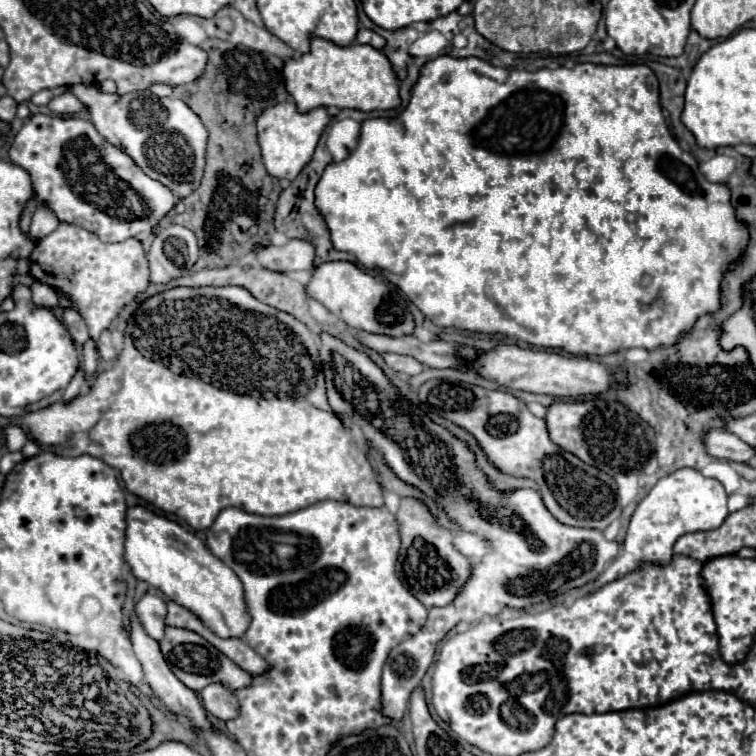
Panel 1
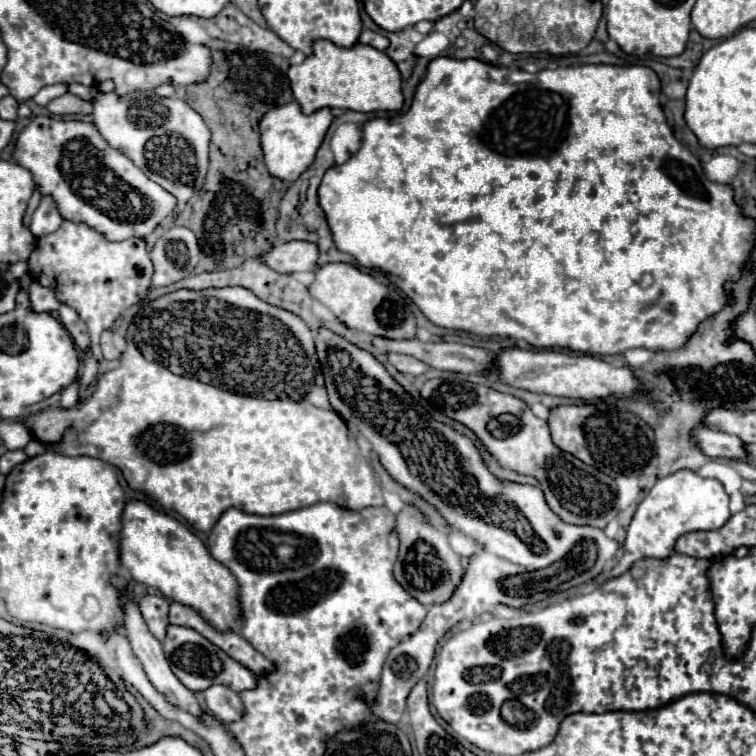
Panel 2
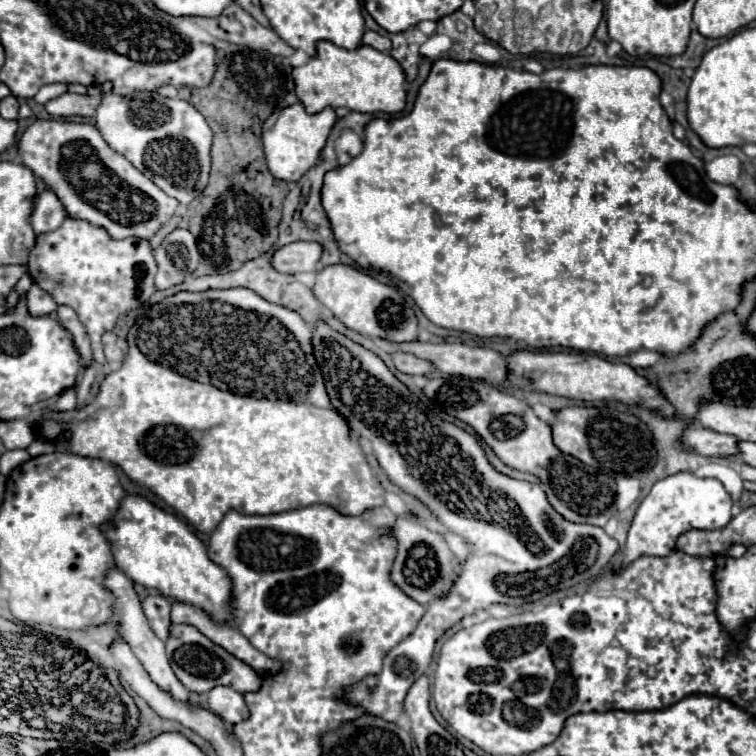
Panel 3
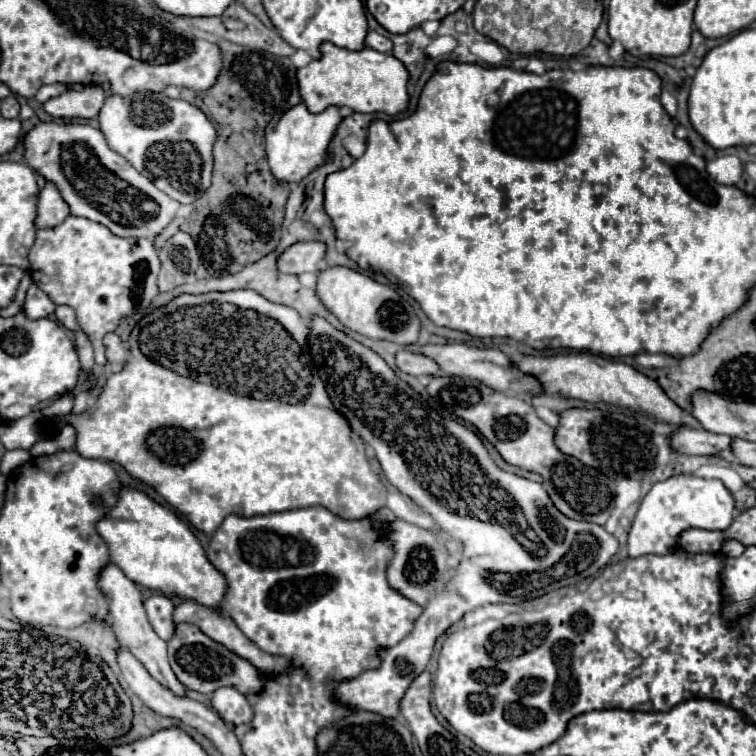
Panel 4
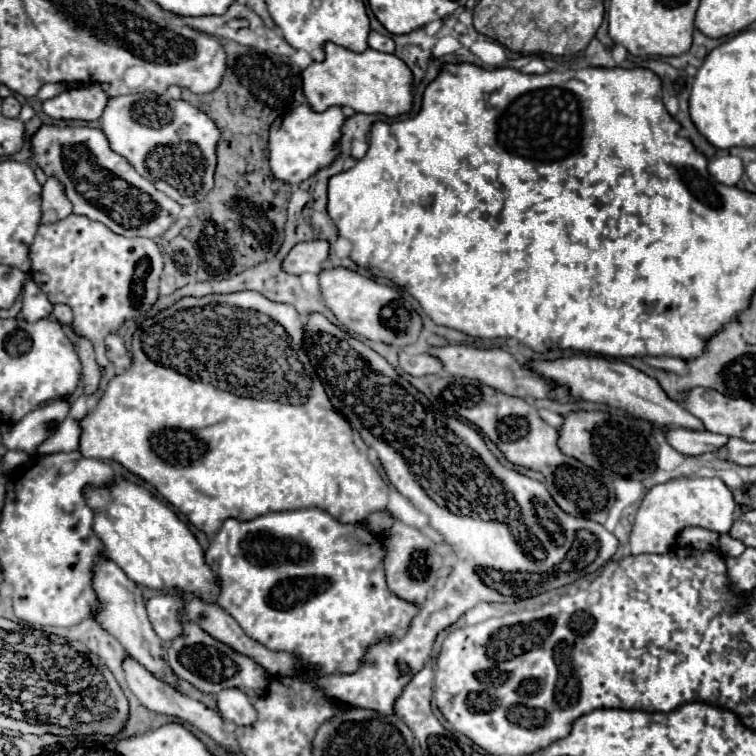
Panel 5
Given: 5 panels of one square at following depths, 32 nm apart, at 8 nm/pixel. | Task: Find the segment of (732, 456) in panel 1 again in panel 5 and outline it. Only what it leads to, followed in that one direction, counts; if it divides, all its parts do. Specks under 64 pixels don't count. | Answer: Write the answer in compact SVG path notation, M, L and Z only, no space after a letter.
M668 428L664 432L666 442L684 456L700 456L706 452L726 446L726 436L712 434L708 430L686 430L686 428Z

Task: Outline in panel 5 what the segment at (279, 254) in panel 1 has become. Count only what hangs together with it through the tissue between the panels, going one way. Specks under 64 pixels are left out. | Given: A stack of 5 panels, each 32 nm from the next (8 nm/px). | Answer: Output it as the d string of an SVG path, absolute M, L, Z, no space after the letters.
M314 240L314 242L300 242L296 244L288 256L282 260L282 270L288 274L320 274L326 266L328 258L328 242Z

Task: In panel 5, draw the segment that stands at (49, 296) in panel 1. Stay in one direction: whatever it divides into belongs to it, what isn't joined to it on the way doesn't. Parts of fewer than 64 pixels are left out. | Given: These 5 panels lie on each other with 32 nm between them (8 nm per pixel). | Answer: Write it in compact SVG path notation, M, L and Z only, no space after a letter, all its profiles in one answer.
M28 276L26 288L24 288L24 304L22 304L22 310L18 316L28 322L34 322L34 320L48 318L52 314L52 308L54 308L54 304L46 298L46 294L42 294L42 290Z

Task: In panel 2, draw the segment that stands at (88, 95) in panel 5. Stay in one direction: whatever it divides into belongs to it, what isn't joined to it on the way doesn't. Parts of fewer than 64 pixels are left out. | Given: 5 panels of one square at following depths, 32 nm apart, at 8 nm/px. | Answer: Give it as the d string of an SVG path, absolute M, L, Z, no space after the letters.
M66 92L64 96L54 98L52 102L48 102L46 106L52 114L56 116L66 116L66 114L90 114L92 112L92 104L80 100L78 96Z

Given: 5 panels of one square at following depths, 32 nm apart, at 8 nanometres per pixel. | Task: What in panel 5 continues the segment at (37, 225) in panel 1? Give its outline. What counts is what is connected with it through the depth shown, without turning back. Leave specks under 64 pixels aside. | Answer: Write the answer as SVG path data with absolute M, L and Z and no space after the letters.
M48 178L46 190L42 192L42 220L40 220L40 224L60 222L70 212L72 212L72 204L66 200L64 188L60 186L58 180Z

